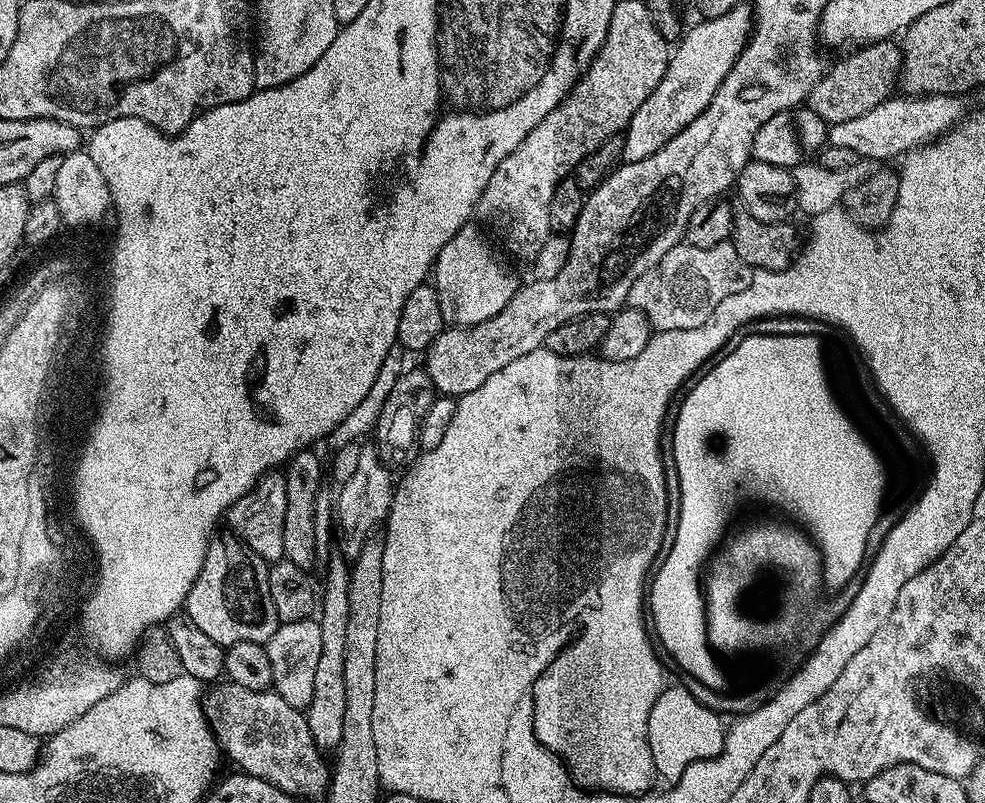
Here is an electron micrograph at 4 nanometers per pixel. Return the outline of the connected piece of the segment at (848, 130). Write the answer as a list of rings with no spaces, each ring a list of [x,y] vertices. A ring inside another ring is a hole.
[[[896,94],[882,101],[874,110],[866,110],[858,118],[831,125],[828,130],[828,144],[854,150],[860,160],[888,162],[914,151],[921,144],[956,127],[966,115],[965,101],[959,96],[909,96]]]

